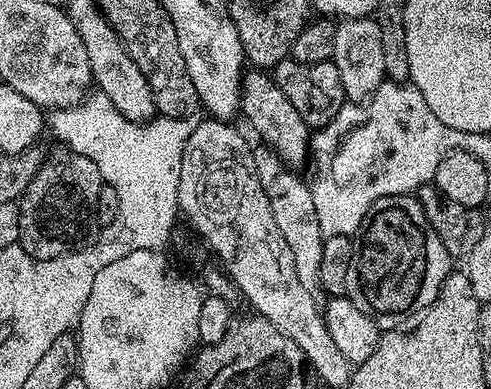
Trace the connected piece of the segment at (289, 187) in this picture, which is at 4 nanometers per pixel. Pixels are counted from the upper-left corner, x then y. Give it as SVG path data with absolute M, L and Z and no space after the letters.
M267 145L257 146L253 150L254 165L258 169L258 181L262 181L262 190L270 201L270 210L274 212L274 221L278 225L286 245L290 245L290 254L294 256L294 270L298 272L298 281L306 289L316 293L320 291L320 270L322 269L322 245L326 236L318 225L318 213L314 213L314 197L309 180L300 176L299 170L287 167L278 157L278 153Z

